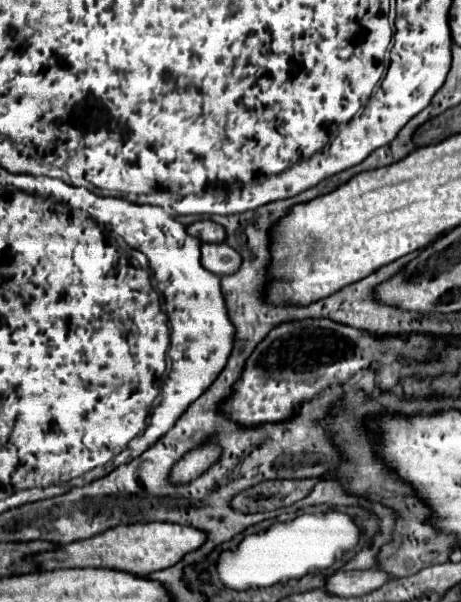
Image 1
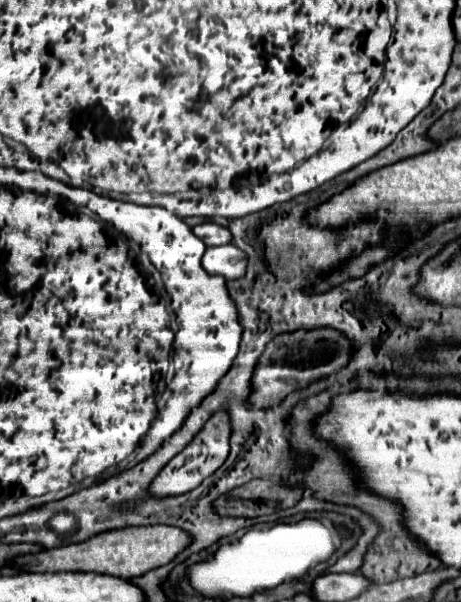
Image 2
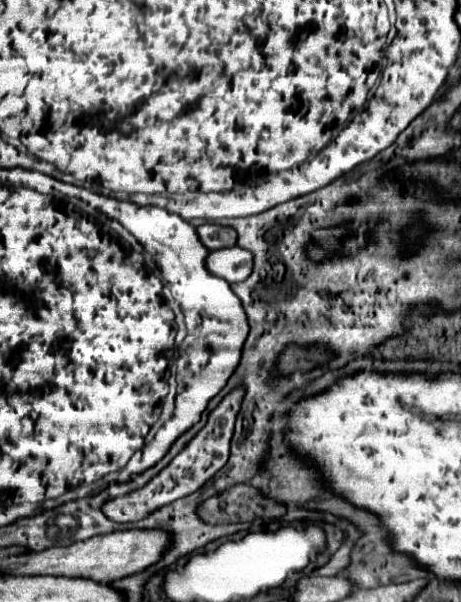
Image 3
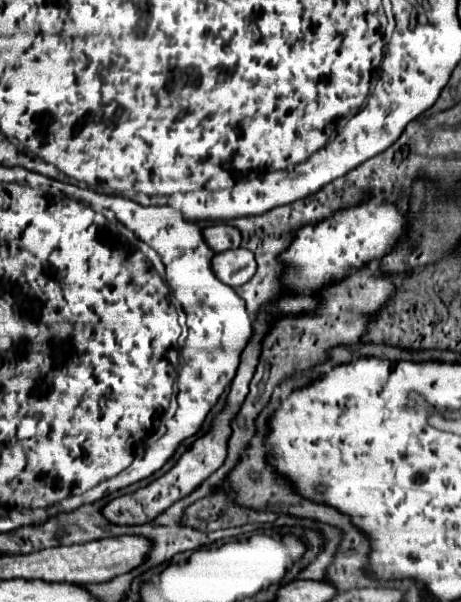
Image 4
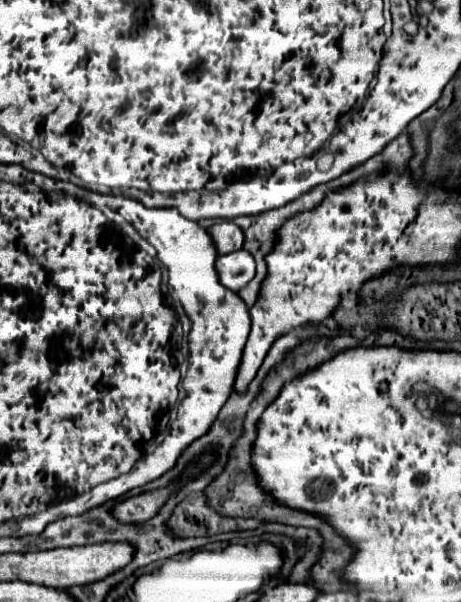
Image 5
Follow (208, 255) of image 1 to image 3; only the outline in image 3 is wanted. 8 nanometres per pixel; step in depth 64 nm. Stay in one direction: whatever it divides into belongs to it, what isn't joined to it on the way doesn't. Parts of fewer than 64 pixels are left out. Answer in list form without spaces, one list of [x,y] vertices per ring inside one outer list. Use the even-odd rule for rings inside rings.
[[[232,246],[210,252],[206,258],[206,266],[212,274],[224,278],[228,284],[242,282],[252,274],[252,252]]]

